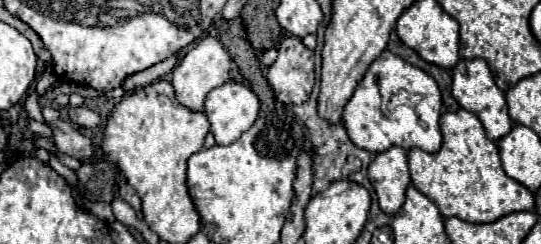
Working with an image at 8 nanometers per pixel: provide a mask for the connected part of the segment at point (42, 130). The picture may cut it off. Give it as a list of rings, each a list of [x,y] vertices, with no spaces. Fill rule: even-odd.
[[[29,121],[29,131],[31,131],[33,135],[47,137],[47,139],[53,143],[53,131],[51,131],[45,123],[39,123],[39,121]]]

